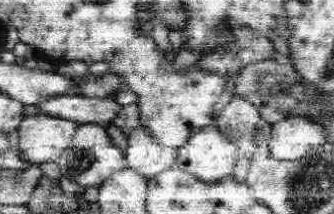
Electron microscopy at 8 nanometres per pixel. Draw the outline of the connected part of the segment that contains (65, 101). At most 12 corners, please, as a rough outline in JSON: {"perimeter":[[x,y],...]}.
{"perimeter":[[53,95],[39,113],[105,124],[122,107],[112,99]]}

